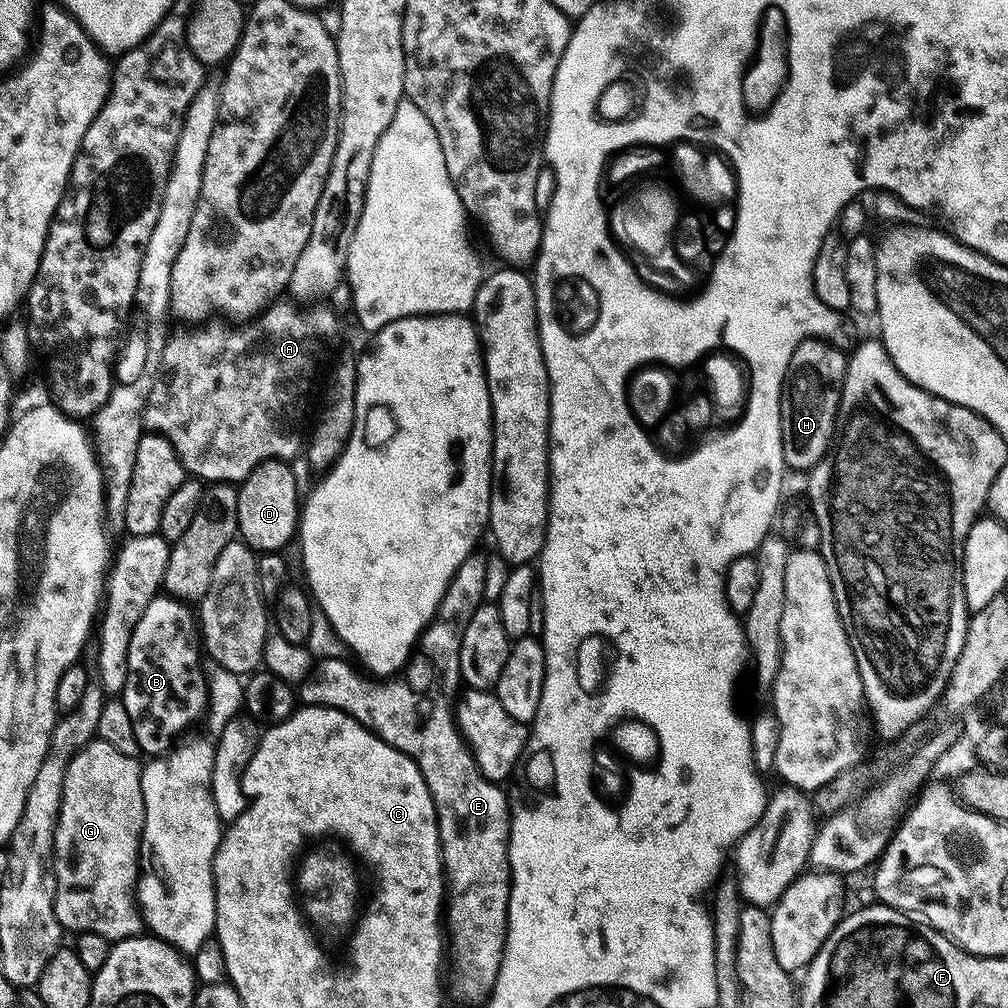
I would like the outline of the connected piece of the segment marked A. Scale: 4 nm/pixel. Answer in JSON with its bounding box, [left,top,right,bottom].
[144,299,341,482]

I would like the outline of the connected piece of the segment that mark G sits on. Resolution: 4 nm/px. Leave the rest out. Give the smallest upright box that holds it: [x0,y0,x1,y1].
[54,738,144,942]

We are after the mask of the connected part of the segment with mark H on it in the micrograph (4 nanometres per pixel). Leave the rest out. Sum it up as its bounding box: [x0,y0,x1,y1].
[780,338,848,470]

